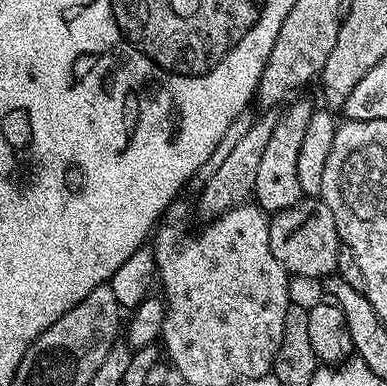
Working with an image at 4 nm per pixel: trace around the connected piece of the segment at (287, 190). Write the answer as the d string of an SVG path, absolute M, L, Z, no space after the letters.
M293 99L283 109L284 113L281 111L277 115L274 130L270 130L266 151L262 153L262 158L258 162L258 174L254 182L254 200L257 200L265 208L261 209L268 214L286 210L302 199L298 182L298 150L302 146L306 126L310 123L314 105L308 100L295 100Z

